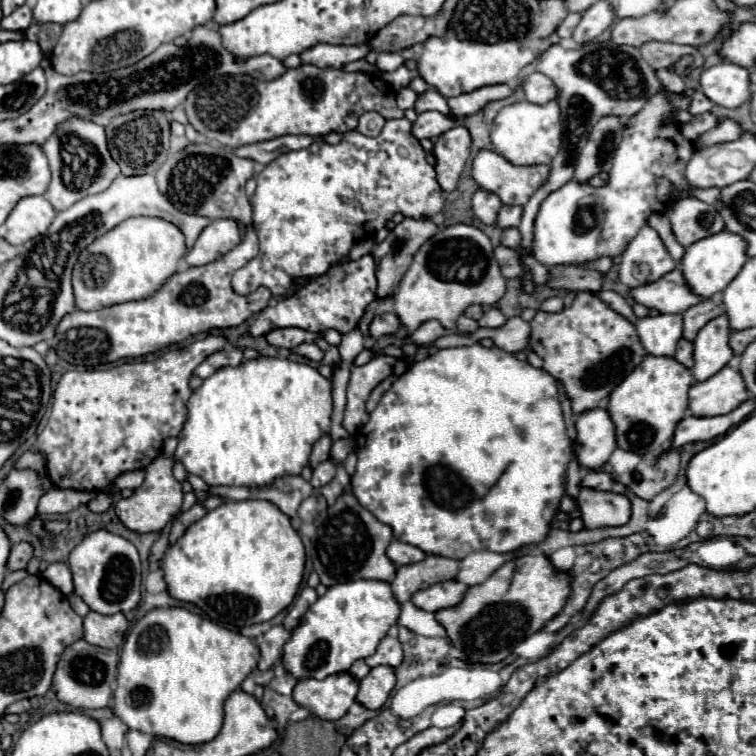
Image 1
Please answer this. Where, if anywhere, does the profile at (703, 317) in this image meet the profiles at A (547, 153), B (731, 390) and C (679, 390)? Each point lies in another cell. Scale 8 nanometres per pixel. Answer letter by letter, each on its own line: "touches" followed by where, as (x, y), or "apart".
A: apart
B: apart
C: apart

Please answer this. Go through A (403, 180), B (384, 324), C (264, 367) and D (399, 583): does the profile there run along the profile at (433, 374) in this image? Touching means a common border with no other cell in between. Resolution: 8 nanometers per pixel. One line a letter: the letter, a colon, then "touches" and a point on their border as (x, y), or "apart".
A: apart
B: apart
C: apart
D: touches (444, 556)

